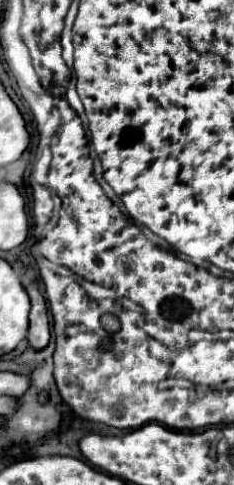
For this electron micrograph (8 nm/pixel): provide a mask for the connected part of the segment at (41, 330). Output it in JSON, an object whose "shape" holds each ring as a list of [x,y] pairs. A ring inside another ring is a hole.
{"shape":[[[26,286],[26,292],[32,302],[30,310],[30,328],[28,328],[28,342],[32,348],[40,350],[46,348],[50,340],[50,324],[48,324],[48,312],[46,312],[46,302],[44,296],[38,292],[34,286]]]}

